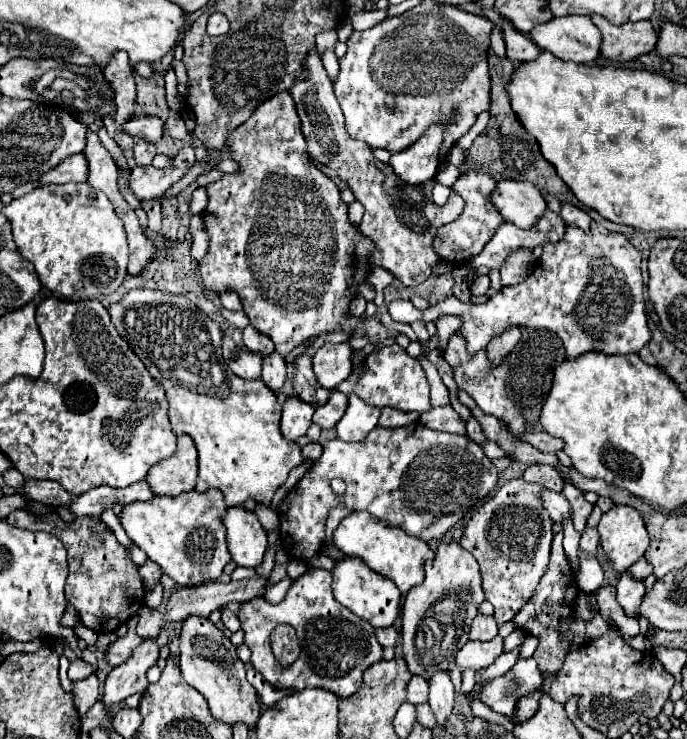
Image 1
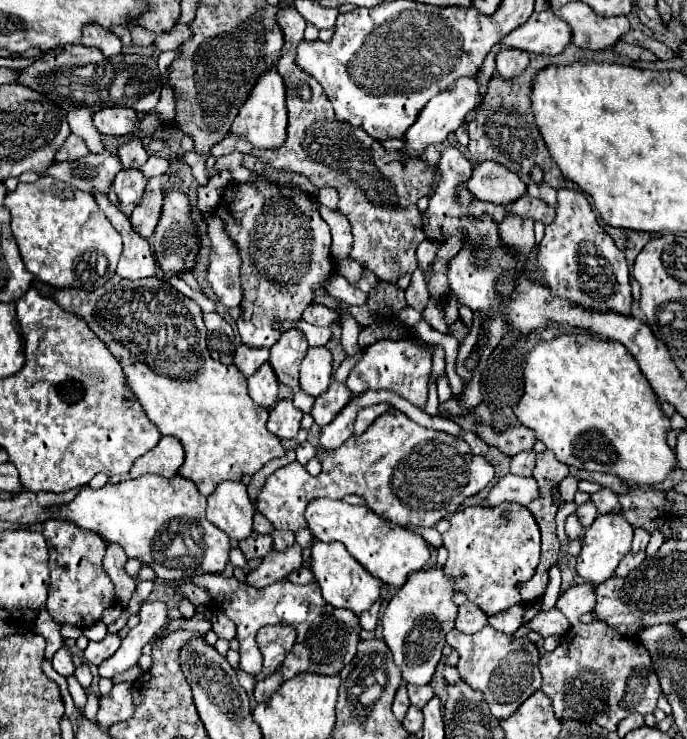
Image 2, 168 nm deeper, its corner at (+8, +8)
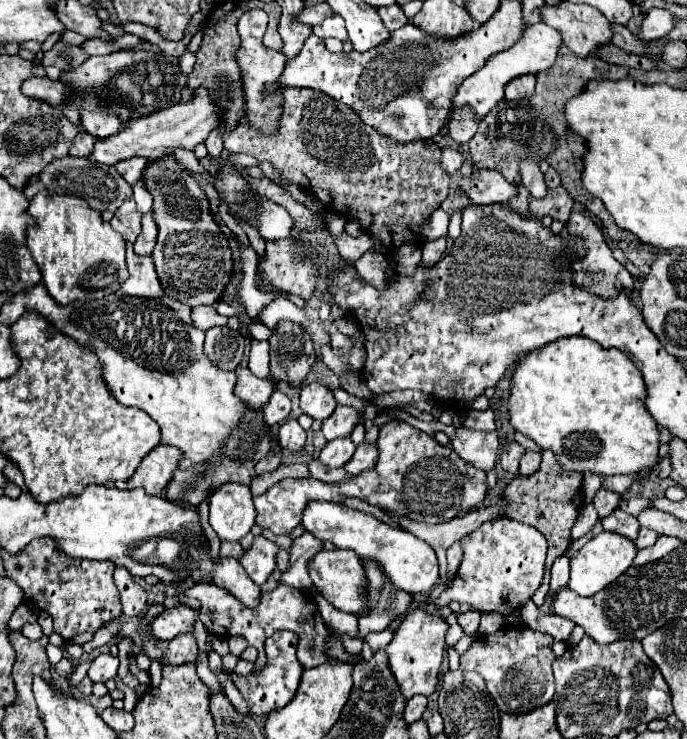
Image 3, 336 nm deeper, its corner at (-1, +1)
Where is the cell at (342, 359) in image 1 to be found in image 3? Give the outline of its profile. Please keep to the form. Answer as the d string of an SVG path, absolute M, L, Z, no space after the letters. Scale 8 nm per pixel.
M313 383L313 385L305 385L301 389L301 411L313 419L327 419L333 409L335 409L335 399L333 399L333 393L321 385L321 383Z

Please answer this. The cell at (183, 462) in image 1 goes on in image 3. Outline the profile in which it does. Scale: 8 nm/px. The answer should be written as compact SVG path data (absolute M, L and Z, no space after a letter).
M157 445L137 467L137 473L127 481L127 489L145 489L147 495L161 495L173 471L177 469L181 451L169 445Z

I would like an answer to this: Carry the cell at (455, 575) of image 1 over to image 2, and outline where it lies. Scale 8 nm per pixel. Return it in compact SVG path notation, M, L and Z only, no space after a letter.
M432 566L422 572L412 572L406 584L394 592L388 608L382 616L384 628L384 642L392 650L394 664L402 670L402 678L410 684L422 686L430 684L436 664L442 658L442 648L446 644L446 634L454 628L454 618L458 606L454 604L452 596L454 580L452 576L444 576L442 566Z

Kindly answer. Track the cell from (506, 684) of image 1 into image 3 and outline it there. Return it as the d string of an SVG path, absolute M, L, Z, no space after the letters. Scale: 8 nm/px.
M505 627L493 635L481 635L463 655L461 669L477 671L485 683L487 691L495 699L501 713L529 713L553 699L553 637L547 633L531 631L527 627L513 629Z

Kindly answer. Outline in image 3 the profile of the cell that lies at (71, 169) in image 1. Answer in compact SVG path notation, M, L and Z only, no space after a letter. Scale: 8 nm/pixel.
M79 131L73 145L71 145L71 149L69 149L69 155L73 155L73 157L89 157L91 151L93 151L93 145L95 145L93 135Z

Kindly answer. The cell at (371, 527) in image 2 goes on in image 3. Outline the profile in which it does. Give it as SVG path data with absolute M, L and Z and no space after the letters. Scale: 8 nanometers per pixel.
M309 501L303 515L301 515L303 527L313 533L321 541L331 541L337 549L351 549L355 551L361 559L373 559L377 561L383 569L385 575L403 591L411 595L427 595L439 581L439 571L437 571L437 557L435 551L415 535L393 529L387 523L349 509L341 503L333 501Z

